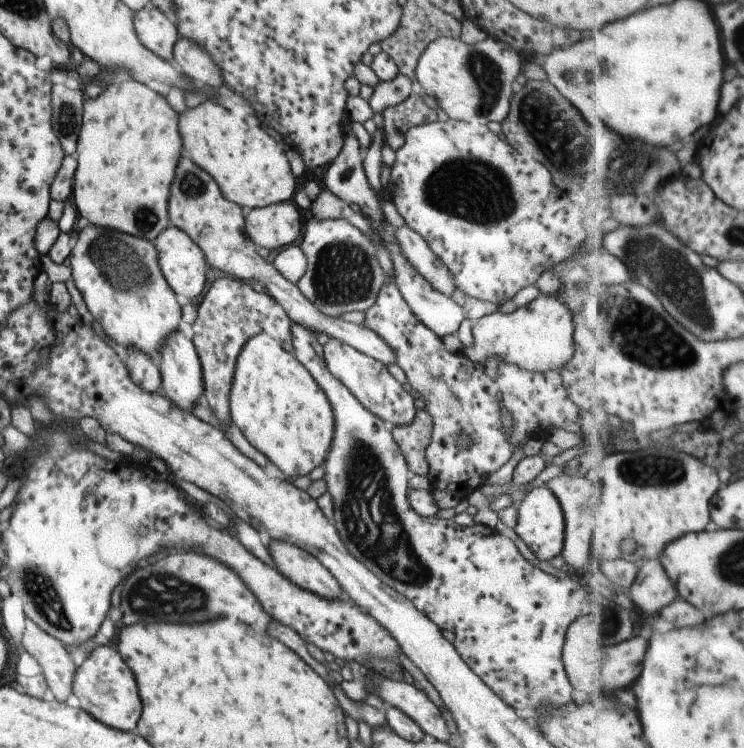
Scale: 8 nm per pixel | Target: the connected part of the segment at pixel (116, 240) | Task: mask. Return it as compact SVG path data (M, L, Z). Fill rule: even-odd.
M87 223L76 232L76 236L73 238L70 253L67 256L67 265L70 268L69 278L73 281L73 286L77 288L85 304L91 300L91 296L101 296L101 300L105 298L105 302L107 302L107 294L91 294L91 290L87 290L93 282L93 278L89 278L89 272L95 270L97 274L103 276L103 280L115 292L111 296L113 300L123 298L123 292L131 292L131 278L133 278L133 282L137 286L137 300L141 300L143 304L147 302L149 306L155 306L155 310L159 312L157 318L159 318L161 326L159 326L157 332L135 332L135 336L129 330L123 330L123 332L115 330L119 334L111 336L111 338L113 340L123 338L121 346L135 347L157 361L162 344L170 338L170 332L177 331L177 328L179 328L177 324L180 320L180 307L175 302L174 292L160 273L154 243L130 234Z

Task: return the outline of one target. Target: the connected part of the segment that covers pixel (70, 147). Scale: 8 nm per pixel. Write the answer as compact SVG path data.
M52 84L51 126L65 155L75 158L76 138L82 121L85 95L78 88Z

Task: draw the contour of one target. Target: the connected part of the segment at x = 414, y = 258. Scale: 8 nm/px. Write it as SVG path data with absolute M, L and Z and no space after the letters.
M405 225L396 229L396 237L405 258L411 263L413 268L420 272L420 275L432 284L439 292L451 297L461 308L465 304L465 299L469 296L460 291L452 274L446 266L432 253L432 250L424 243L418 234L415 234Z

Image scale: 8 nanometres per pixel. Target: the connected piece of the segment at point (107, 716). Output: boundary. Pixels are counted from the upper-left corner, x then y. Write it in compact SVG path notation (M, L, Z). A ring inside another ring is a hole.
M107 644L96 645L90 656L84 659L85 661L75 669L72 678L72 693L79 700L79 708L104 726L133 732L140 717L142 704L133 674L125 661Z

